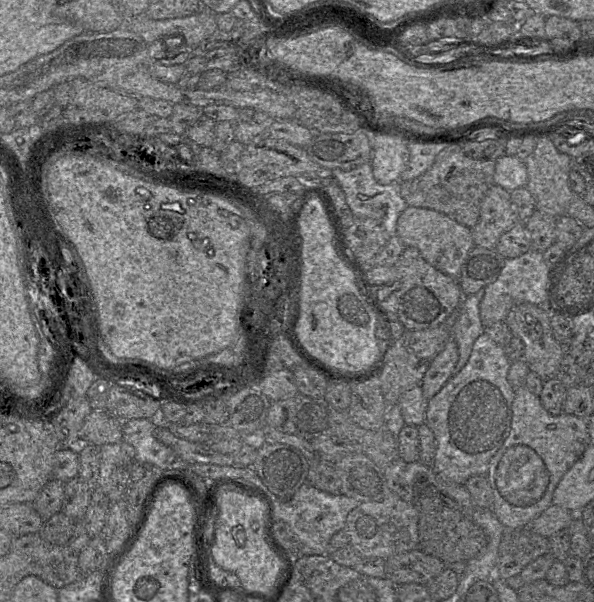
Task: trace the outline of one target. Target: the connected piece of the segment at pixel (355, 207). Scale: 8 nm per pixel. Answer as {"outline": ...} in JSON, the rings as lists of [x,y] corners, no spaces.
{"outline":[[[364,163],[350,171],[334,169],[329,174],[337,180],[343,190],[346,202],[355,219],[382,220],[388,237],[397,235],[397,220],[408,206],[401,196],[400,181],[388,185],[377,183],[373,176],[371,163]]]}

